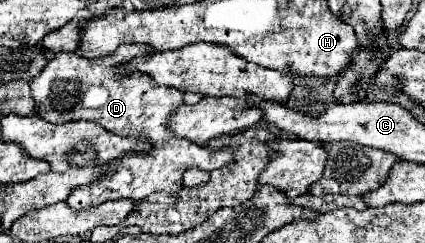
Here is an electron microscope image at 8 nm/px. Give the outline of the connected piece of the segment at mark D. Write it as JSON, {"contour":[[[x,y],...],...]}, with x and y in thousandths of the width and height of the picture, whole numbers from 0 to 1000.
{"contour":[[[179,214],[132,222],[80,321],[80,337],[71,337],[75,403],[89,428],[89,477],[122,510],[179,494],[226,502],[278,560],[301,551],[311,568],[344,568],[362,593],[362,617],[325,642],[296,642],[296,691],[249,708],[212,765],[184,765],[184,782],[174,782],[174,798],[155,823],[165,856],[216,856],[282,815],[339,823],[376,782],[419,790],[428,774],[428,716],[442,683],[466,683],[496,708],[546,667],[551,638],[541,609],[494,626],[456,584],[438,584],[433,568],[400,551],[395,477],[428,428],[433,387],[424,370],[381,362],[353,337],[353,313],[325,296],[292,313],[287,337],[273,337],[273,305],[264,296],[268,272],[235,255],[254,255],[254,239],[207,247],[188,239]]]}

